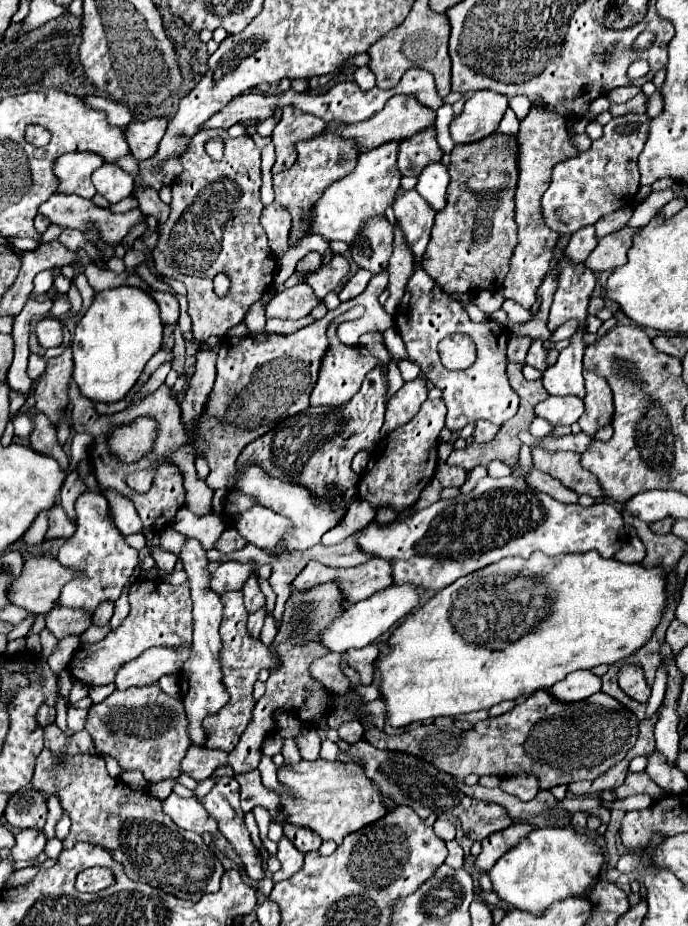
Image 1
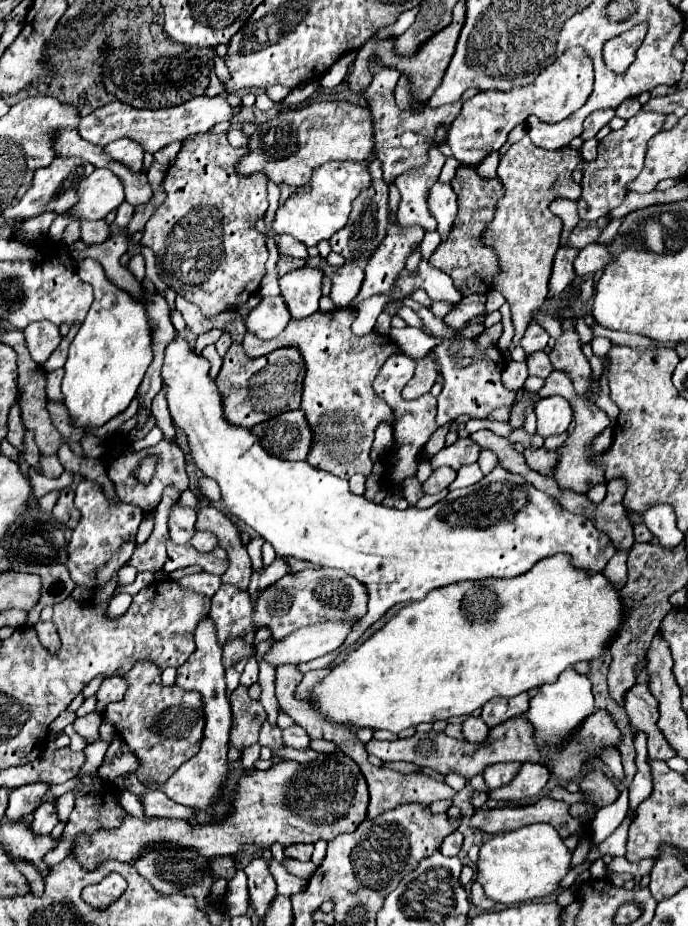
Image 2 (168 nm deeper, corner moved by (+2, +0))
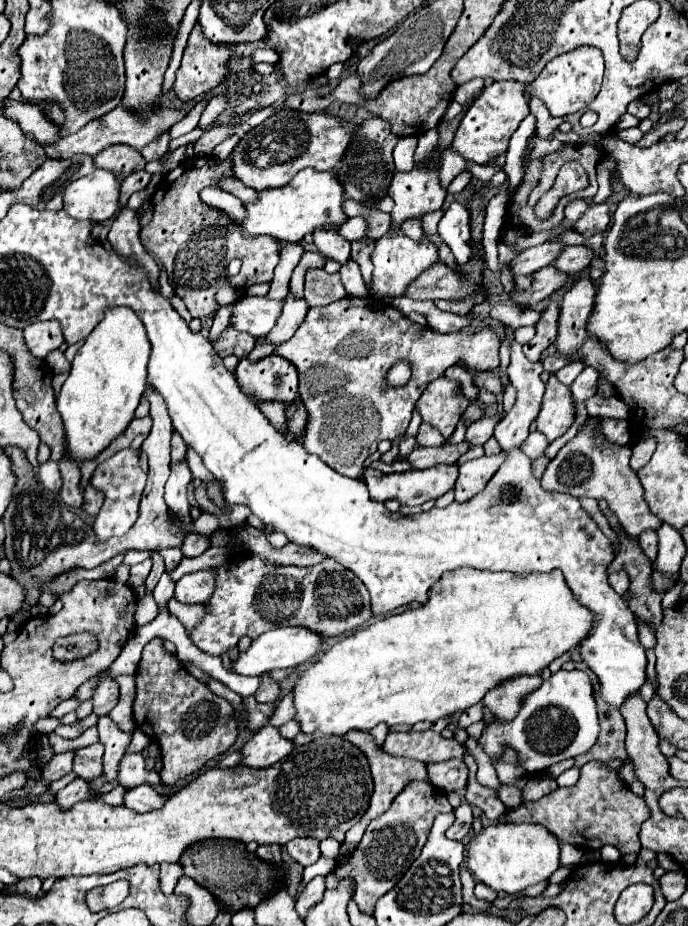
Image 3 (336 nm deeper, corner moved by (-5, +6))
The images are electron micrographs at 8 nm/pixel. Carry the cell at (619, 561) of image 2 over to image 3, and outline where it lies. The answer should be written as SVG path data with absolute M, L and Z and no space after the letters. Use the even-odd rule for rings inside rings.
M616 572L616 574L610 574L610 576L608 576L608 582L610 582L610 586L612 586L618 594L622 594L622 596L626 594L626 590L628 590L628 586L630 586L630 584L628 584L630 580L628 580L626 572Z

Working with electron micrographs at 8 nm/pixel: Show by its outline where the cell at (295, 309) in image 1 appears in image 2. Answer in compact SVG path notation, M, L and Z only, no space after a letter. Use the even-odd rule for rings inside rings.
M281 296L263 298L257 308L251 310L251 314L245 320L247 330L257 334L263 340L275 338L291 320L289 308Z

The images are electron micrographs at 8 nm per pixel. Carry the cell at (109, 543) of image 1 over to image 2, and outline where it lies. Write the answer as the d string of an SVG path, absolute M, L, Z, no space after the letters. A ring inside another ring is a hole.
M81 480L75 490L75 508L81 512L81 520L77 528L71 534L71 540L67 544L67 570L71 580L77 586L85 586L89 590L95 590L103 584L107 584L119 568L129 564L133 550L135 550L135 534L139 528L139 522L143 518L143 510L137 506L125 504L125 502L107 502L103 498L103 492L99 490L97 482Z

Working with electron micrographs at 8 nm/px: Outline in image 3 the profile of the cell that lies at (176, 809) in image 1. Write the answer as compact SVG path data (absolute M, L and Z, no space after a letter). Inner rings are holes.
M148 784L130 788L124 794L124 806L134 812L148 812L148 810L160 808L164 802L166 802L166 796L162 796L158 790L154 790Z

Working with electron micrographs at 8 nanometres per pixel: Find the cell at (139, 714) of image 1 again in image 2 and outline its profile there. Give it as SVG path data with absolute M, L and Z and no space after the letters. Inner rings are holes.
M137 662L125 678L129 690L123 700L107 704L103 710L103 722L115 726L119 738L139 760L139 782L165 782L183 762L199 752L199 742L203 738L203 708L199 694L179 690L179 686L163 686L161 672L155 670L151 662Z

